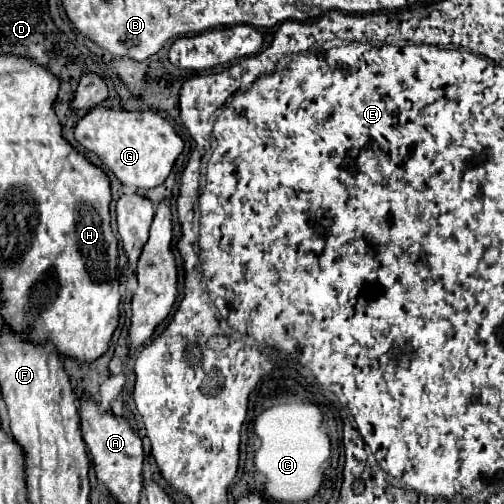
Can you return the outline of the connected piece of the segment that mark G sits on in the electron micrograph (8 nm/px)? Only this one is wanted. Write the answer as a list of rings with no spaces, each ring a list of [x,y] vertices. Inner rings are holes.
[[[94,106],[78,122],[74,136],[86,150],[98,154],[98,158],[122,180],[122,184],[136,186],[138,190],[160,186],[184,150],[182,138],[156,112],[130,112],[124,108],[112,110],[108,106]]]

